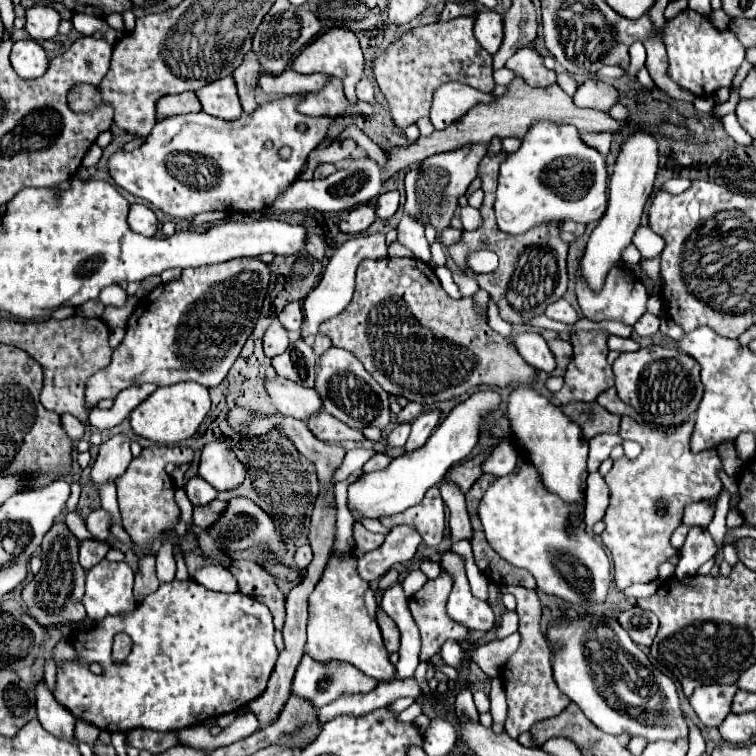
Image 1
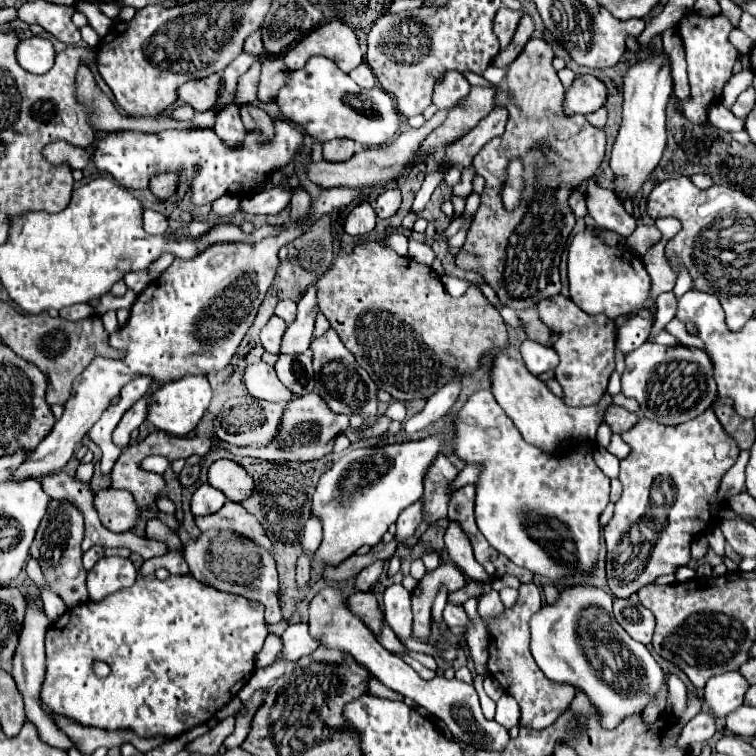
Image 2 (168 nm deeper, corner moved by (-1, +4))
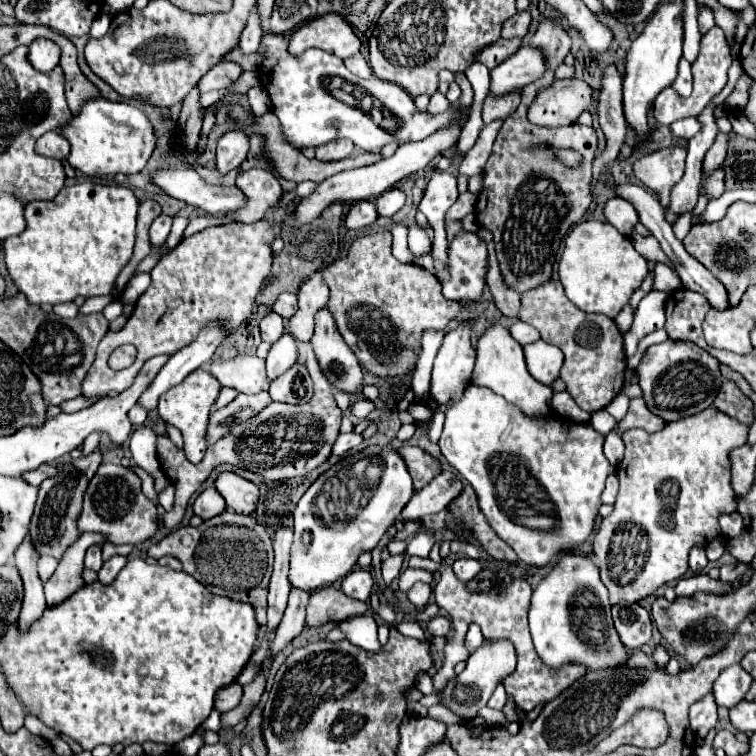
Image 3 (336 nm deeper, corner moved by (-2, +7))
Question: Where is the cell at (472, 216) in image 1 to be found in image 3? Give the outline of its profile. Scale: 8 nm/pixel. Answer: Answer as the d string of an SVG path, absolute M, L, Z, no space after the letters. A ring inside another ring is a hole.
M496 121L496 123L490 123L490 125L484 125L482 131L480 131L480 137L476 141L476 145L464 155L458 171L460 175L466 175L466 177L472 177L472 175L480 175L488 157L490 157L490 151L492 151L492 143L496 139L496 133L500 131L502 127L502 121Z

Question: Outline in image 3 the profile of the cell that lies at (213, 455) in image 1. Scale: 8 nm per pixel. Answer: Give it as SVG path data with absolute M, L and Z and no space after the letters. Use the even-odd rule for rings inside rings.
M222 471L216 479L216 489L224 497L226 505L236 513L250 515L258 503L258 485L240 477L236 471Z

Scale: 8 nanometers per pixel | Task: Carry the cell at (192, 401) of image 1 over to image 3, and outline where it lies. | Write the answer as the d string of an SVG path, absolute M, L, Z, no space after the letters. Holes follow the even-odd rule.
M196 369L194 373L190 373L180 385L172 387L168 393L164 393L164 397L160 397L160 405L158 405L158 413L160 413L160 419L176 429L180 429L182 433L185 456L188 457L188 461L192 463L200 463L200 459L204 457L204 451L208 447L206 443L206 425L208 425L208 415L210 415L210 409L218 397L218 391L220 391L220 383L216 377L212 377L208 373L208 369Z

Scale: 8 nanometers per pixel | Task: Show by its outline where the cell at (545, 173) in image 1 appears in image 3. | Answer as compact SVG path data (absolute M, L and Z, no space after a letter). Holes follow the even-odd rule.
M612 197L604 205L604 217L608 219L610 225L614 225L622 235L632 235L634 225L638 223L638 213L632 209L628 201L622 197Z

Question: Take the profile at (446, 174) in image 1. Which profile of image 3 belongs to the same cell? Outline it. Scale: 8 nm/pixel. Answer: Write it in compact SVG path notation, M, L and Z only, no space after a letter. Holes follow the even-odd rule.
M514 91L514 93L508 93L504 97L488 97L484 101L484 109L482 109L482 119L484 119L484 125L500 119L504 121L520 103L520 91Z

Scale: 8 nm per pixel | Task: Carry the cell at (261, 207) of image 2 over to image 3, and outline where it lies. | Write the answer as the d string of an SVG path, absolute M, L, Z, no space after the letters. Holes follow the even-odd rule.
M158 169L152 173L152 181L162 187L168 195L186 201L188 205L200 207L204 209L208 215L214 217L224 217L224 213L234 213L236 209L242 209L242 205L248 203L248 199L244 197L244 193L240 193L240 189L234 187L224 187L224 185L208 185L200 179L200 175L194 169Z

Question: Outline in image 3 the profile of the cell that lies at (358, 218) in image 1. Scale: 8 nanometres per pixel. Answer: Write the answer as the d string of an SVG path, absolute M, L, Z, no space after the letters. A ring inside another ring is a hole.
M360 201L346 215L346 227L348 229L360 229L360 227L372 225L376 221L376 217L378 217L378 213L376 213L374 203L372 201Z

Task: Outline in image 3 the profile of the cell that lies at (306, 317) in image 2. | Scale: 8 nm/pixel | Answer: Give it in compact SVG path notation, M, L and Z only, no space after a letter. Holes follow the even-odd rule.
M286 331L270 349L266 357L266 371L270 381L280 377L286 369L290 369L298 359L298 341Z

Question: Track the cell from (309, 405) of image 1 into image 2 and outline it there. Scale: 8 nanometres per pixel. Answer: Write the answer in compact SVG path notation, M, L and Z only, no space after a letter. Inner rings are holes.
M257 362L245 368L243 386L253 398L259 400L277 402L277 404L287 404L293 400L291 392L287 392L287 388L275 376L275 368L265 362Z

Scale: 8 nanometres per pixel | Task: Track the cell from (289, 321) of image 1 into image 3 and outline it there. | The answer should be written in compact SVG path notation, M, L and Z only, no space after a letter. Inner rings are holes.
M282 293L278 297L278 301L272 307L278 315L282 315L284 319L290 319L296 311L298 311L298 303L296 303L296 295L294 293Z

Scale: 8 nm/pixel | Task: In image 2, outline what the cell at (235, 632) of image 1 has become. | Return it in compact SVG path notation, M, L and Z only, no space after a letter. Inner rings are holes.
M141 570L137 572L137 580L133 586L123 588L121 592L115 592L107 598L103 598L101 602L93 602L87 600L75 608L65 610L47 630L45 636L45 680L41 686L41 700L55 712L61 716L67 716L83 726L93 726L93 728L101 728L107 732L113 730L133 730L137 736L141 738L151 738L151 736L163 736L163 738L177 738L183 732L209 722L215 712L227 704L229 698L235 698L237 692L247 684L247 680L251 678L253 670L255 670L255 656L257 652L263 648L263 642L267 638L267 624L263 620L263 604L247 600L247 598L239 598L239 596L231 596L225 592L219 592L211 586L205 586L201 582L197 582L193 576L167 576L165 580L159 580L155 574L143 574ZM95 660L103 660L105 664L109 664L111 672L107 678L97 678L93 672L93 662Z

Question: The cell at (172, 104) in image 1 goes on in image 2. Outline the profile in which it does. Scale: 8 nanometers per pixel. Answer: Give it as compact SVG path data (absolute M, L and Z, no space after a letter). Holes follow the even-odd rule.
M221 74L207 76L203 80L187 82L179 88L179 100L191 104L197 112L205 112L215 106L221 90Z

